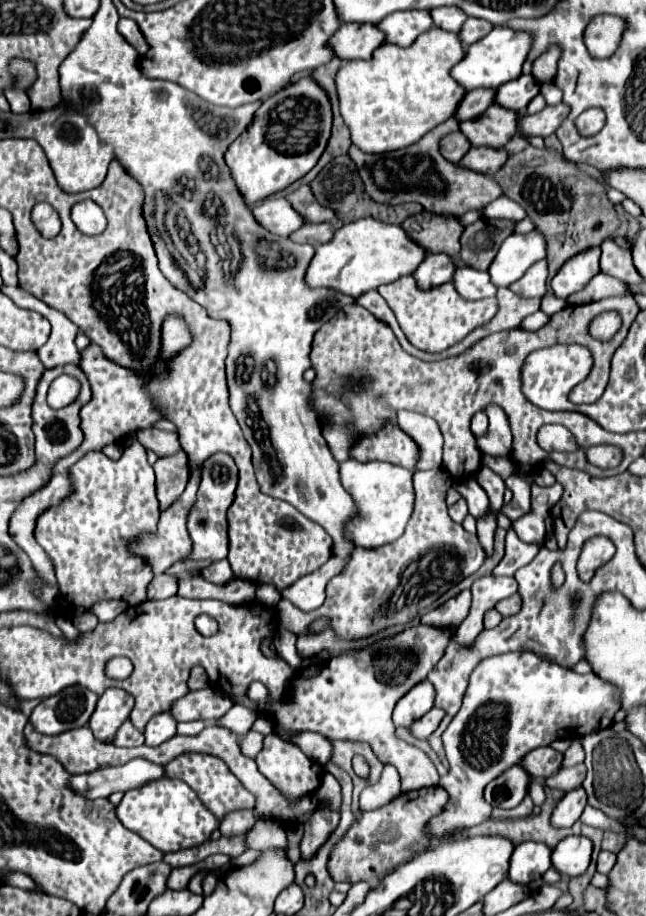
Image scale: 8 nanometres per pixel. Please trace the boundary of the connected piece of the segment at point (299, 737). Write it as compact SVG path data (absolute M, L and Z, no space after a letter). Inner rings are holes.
M299 731L295 733L295 737L291 737L293 745L297 745L309 759L325 765L331 757L331 743L329 739L325 739L319 733L313 731Z

